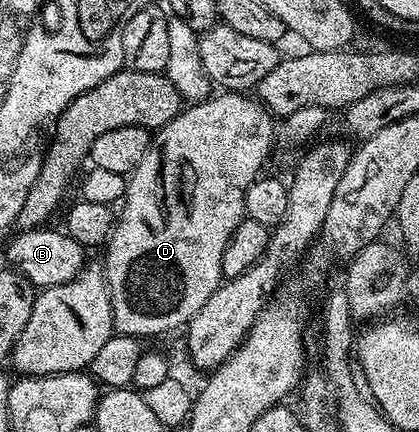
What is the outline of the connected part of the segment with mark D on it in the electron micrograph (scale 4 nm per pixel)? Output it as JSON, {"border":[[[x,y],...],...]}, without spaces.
{"border":[[[220,92],[205,98],[202,102],[185,105],[180,114],[174,116],[174,120],[170,120],[155,131],[152,146],[146,152],[146,156],[142,156],[140,163],[132,169],[131,174],[127,175],[122,205],[119,207],[121,210],[118,210],[118,217],[115,219],[106,249],[103,251],[105,254],[102,269],[104,278],[108,281],[112,324],[119,333],[126,334],[129,338],[145,340],[144,338],[150,337],[151,334],[164,334],[167,330],[178,329],[179,326],[180,329],[187,327],[188,321],[200,311],[202,304],[206,304],[206,300],[214,296],[221,282],[225,281],[222,272],[222,256],[226,252],[226,244],[230,244],[238,224],[246,217],[244,212],[246,188],[250,188],[250,184],[261,177],[263,170],[260,169],[263,168],[264,160],[272,150],[272,141],[275,138],[278,138],[278,126],[273,115],[268,113],[263,102],[244,92]]]}

